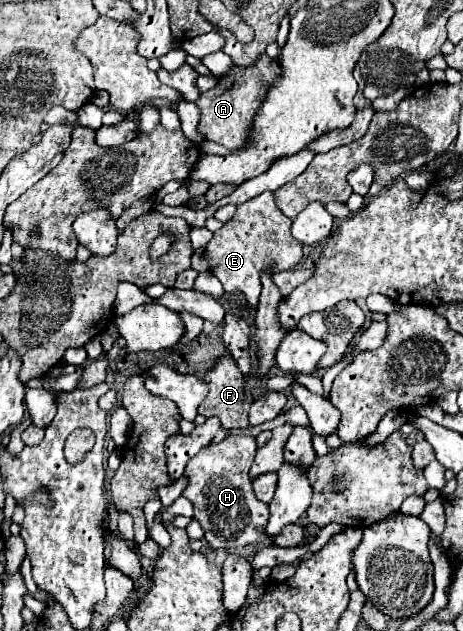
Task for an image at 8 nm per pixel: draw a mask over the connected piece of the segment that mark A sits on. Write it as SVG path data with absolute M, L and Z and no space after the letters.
M265 53L259 55L255 65L251 67L231 65L231 69L223 77L219 77L217 85L211 91L201 93L201 97L195 101L201 111L199 133L203 135L203 139L219 143L229 151L237 151L237 147L241 149L243 143L247 141L247 133L249 133L247 129L253 125L253 115L259 111L265 99L269 87L267 83L273 83L273 79L279 77L279 71L281 71L279 63L267 57Z

